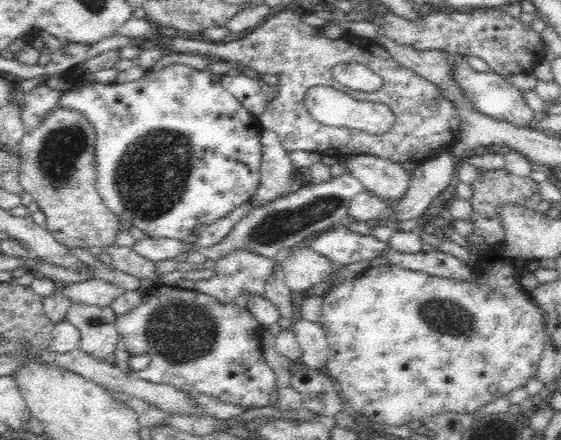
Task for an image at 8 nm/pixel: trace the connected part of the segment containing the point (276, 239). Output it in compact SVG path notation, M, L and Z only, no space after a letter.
M345 168L340 175L328 181L310 183L296 191L288 191L272 201L254 205L227 237L214 245L198 247L196 257L217 262L222 256L230 255L233 251L246 250L270 260L282 249L290 249L306 237L326 232L336 223L342 223L348 214L351 199L360 193L360 189L365 187Z

